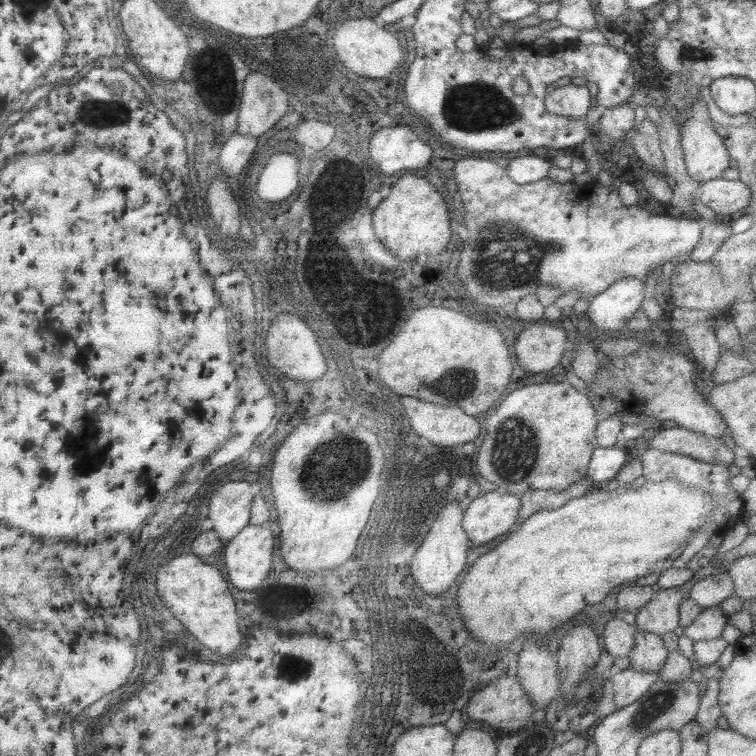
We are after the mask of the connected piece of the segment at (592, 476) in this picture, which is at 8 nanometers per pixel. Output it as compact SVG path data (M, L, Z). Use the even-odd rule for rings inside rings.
M620 444L610 448L595 448L587 463L586 477L593 484L611 480L628 460L630 454Z

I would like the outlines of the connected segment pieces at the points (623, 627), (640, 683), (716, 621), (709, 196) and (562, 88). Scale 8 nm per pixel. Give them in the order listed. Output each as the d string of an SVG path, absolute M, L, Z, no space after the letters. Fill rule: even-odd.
M609 617L604 621L602 633L603 646L613 657L625 658L628 656L635 640L634 625L625 623L623 619Z
M630 667L609 676L616 708L635 702L657 679L653 672L635 672Z
M713 606L702 611L693 619L689 626L684 627L683 635L689 640L713 640L721 634L725 628L726 615L720 606Z
M722 177L702 182L697 200L715 214L727 218L737 210L746 209L750 201L750 190L739 179Z
M562 82L549 93L544 95L546 112L553 116L563 116L569 120L584 118L588 111L591 94L581 82L572 84Z

